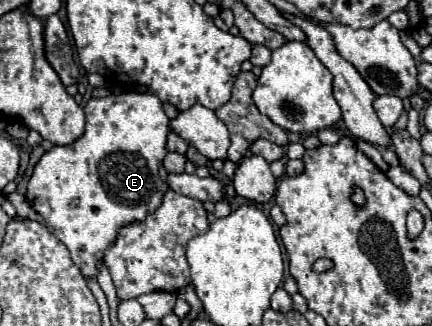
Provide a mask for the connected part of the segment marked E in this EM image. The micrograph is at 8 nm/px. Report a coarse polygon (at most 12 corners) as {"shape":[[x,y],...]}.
{"shape":[[150,92],[92,98],[26,198],[98,276],[118,230],[168,190]]}

